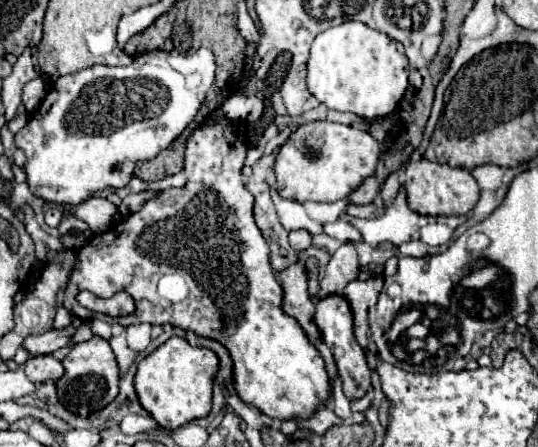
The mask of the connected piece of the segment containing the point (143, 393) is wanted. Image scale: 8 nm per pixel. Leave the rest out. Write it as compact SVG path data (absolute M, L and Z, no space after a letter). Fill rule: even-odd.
M172 336L152 354L148 354L134 376L134 388L142 408L156 420L160 428L174 430L182 424L208 416L212 408L212 378L218 368L214 352L190 346L184 338Z

